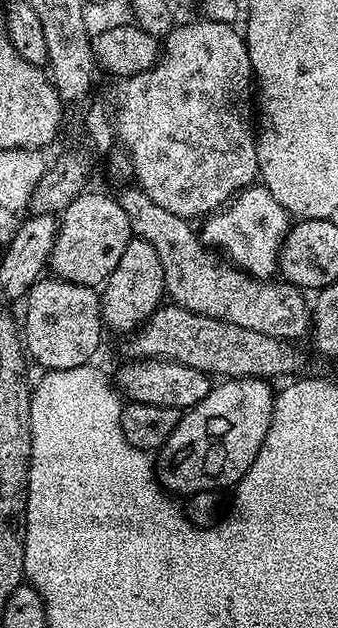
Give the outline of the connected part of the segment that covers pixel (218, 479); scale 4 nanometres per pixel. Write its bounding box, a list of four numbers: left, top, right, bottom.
[159,379,274,496]

